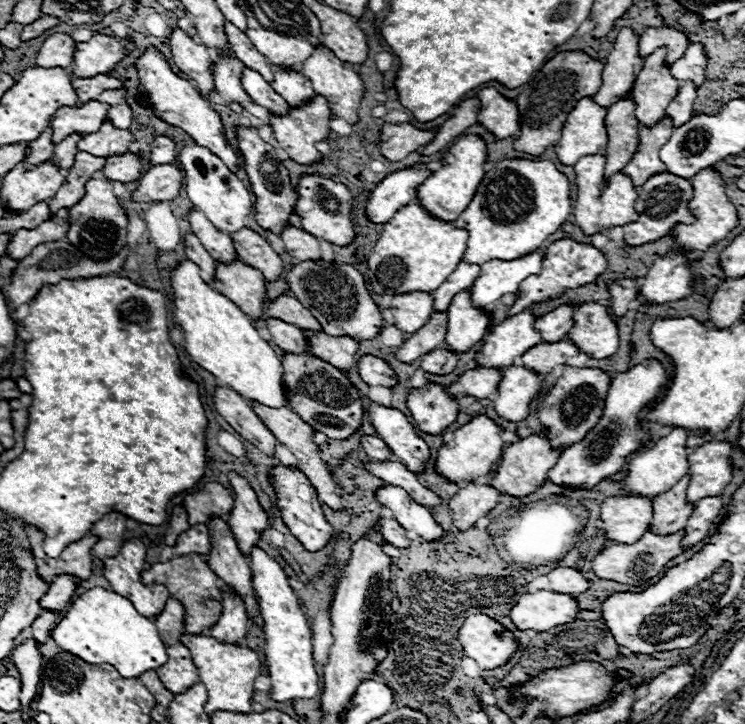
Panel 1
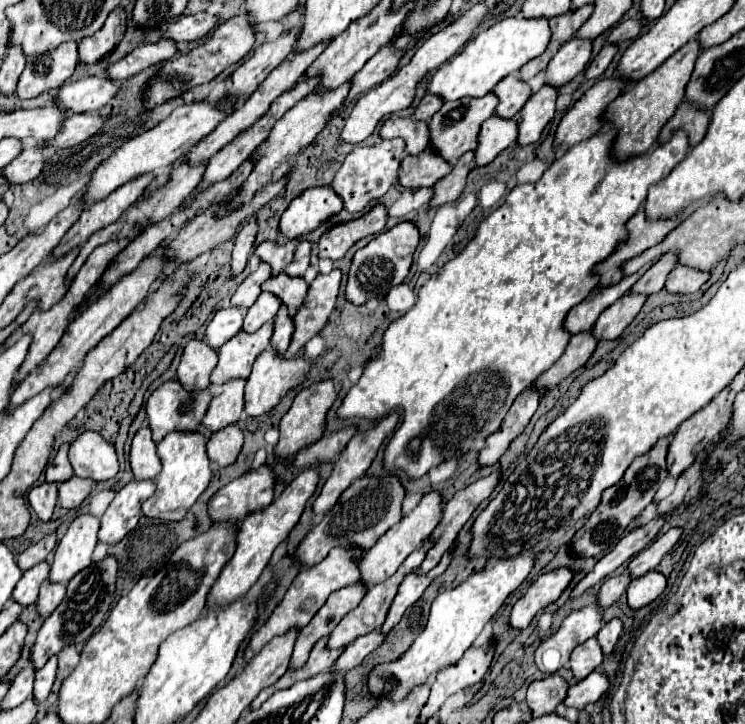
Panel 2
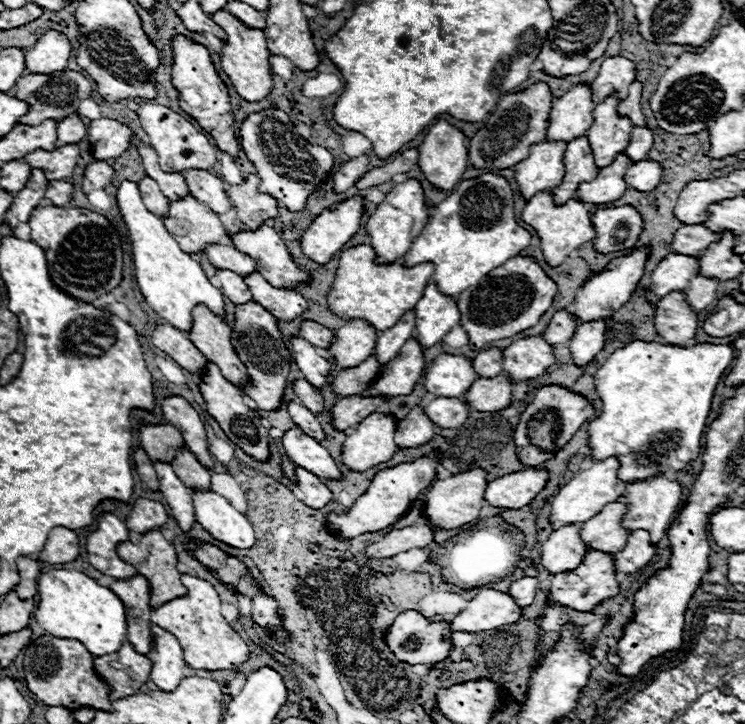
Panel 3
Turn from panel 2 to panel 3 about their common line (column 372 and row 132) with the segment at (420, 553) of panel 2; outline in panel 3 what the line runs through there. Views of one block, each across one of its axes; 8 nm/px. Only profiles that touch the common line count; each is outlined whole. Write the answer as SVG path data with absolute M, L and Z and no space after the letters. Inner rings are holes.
M616 96L606 98L604 102L596 104L592 110L592 126L586 132L586 138L590 142L594 164L598 168L604 168L614 160L616 154L620 154L626 144L630 142L632 124L626 118L620 118L616 114Z

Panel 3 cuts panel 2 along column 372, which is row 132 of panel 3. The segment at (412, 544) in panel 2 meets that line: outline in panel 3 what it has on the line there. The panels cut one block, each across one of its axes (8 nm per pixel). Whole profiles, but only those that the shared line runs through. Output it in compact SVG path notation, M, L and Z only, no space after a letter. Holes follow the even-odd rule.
M574 86L564 96L552 102L550 126L546 130L546 140L570 142L586 134L592 124L592 92L588 86Z

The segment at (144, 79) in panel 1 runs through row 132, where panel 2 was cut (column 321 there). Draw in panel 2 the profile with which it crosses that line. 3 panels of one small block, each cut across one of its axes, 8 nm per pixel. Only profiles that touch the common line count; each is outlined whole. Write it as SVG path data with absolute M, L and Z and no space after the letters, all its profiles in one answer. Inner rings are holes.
M330 186L310 188L290 202L288 210L280 218L278 232L286 240L302 238L340 210L342 202L340 198L336 198L336 194L332 194Z

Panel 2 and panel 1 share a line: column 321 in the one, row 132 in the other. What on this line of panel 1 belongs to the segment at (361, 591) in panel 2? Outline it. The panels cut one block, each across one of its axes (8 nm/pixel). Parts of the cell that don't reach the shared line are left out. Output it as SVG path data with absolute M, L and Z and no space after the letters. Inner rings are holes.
M632 96L622 98L608 108L606 126L610 132L610 136L608 136L610 140L604 148L606 176L612 176L618 170L622 170L630 162L630 156L634 156L634 152L640 144L640 140L638 140L640 122L634 116L634 108L636 108L636 104L634 104Z

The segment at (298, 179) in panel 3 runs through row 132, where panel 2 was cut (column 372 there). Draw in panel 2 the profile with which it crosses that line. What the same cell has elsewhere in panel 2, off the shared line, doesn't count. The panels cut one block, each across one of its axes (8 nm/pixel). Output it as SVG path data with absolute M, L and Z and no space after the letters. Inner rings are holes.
M400 222L394 228L378 234L368 246L360 248L356 252L350 272L348 272L348 282L346 282L346 292L344 292L346 300L352 302L354 306L360 306L360 304L368 302L370 298L386 296L390 292L390 288L402 284L404 278L408 276L412 254L408 254L406 258L398 258L396 246L410 246L410 252L414 252L418 246L418 240L420 240L418 228L412 222Z

